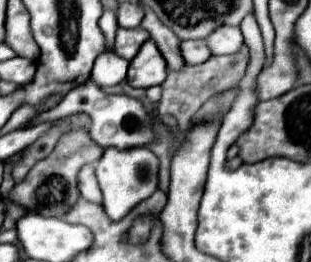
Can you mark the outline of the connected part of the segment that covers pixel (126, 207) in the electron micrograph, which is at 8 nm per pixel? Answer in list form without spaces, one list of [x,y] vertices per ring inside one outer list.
[[[107,148],[97,162],[95,174],[103,192],[103,208],[107,216],[117,222],[159,188],[159,158],[149,148]]]

